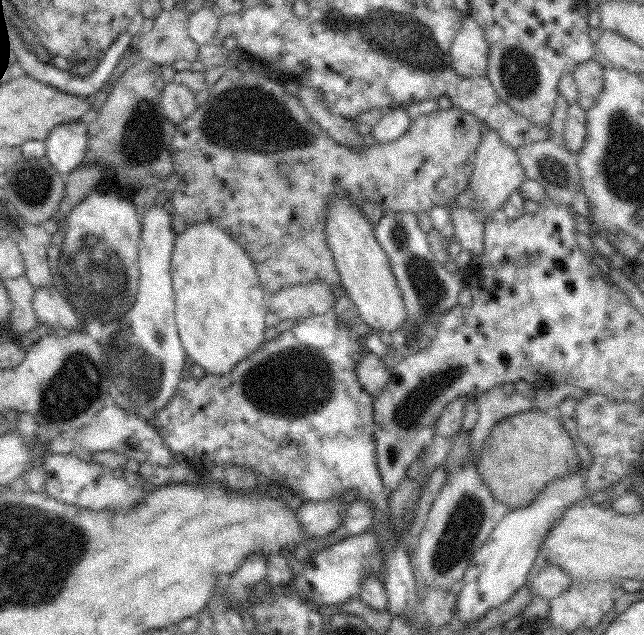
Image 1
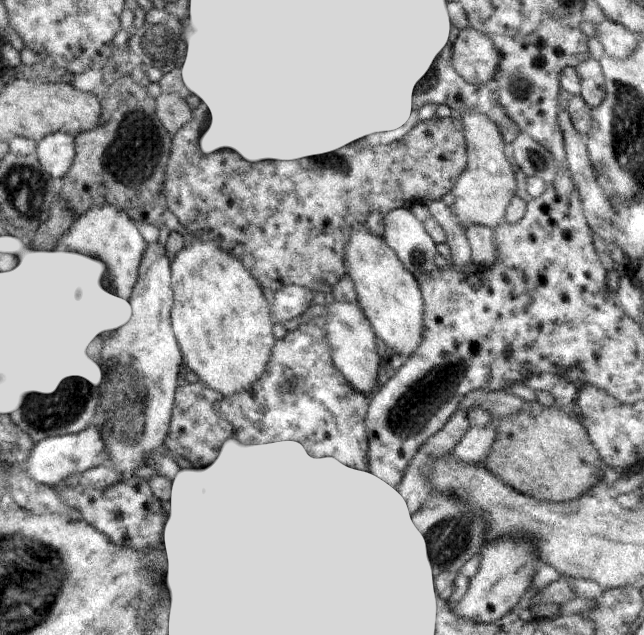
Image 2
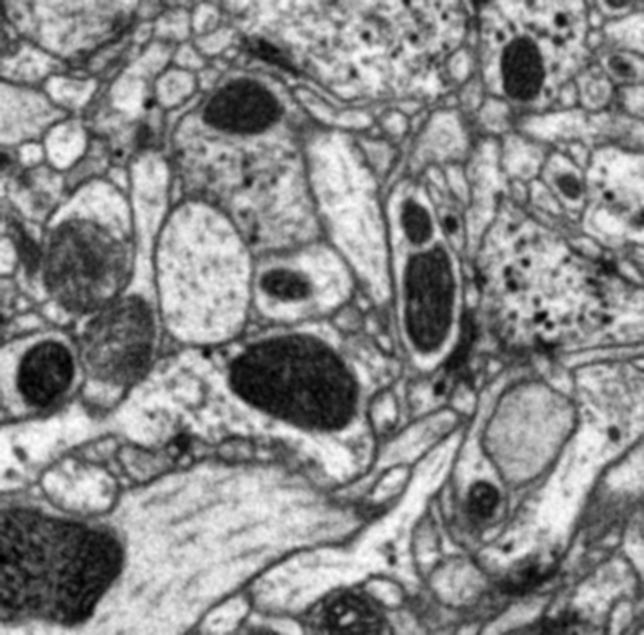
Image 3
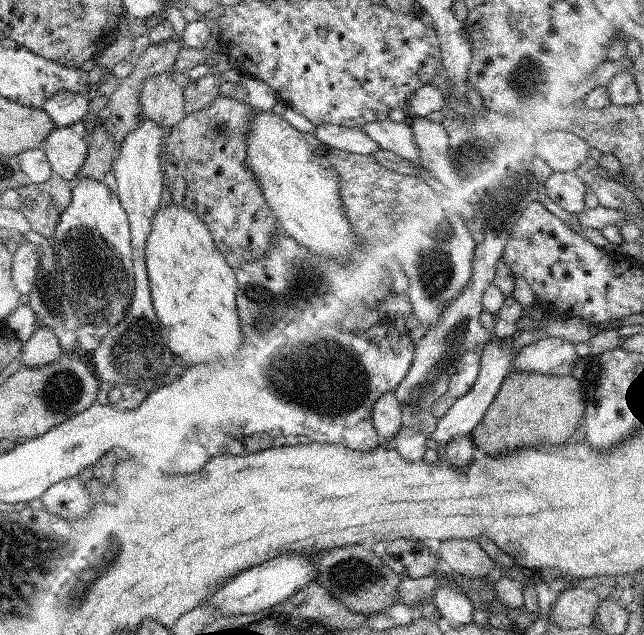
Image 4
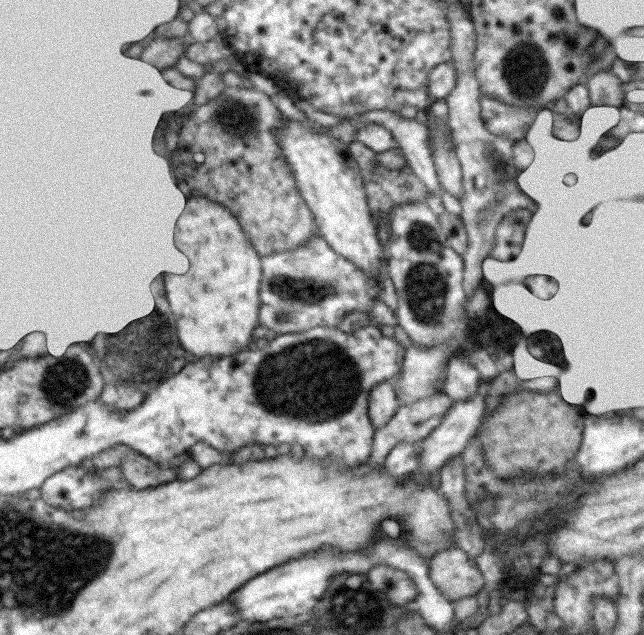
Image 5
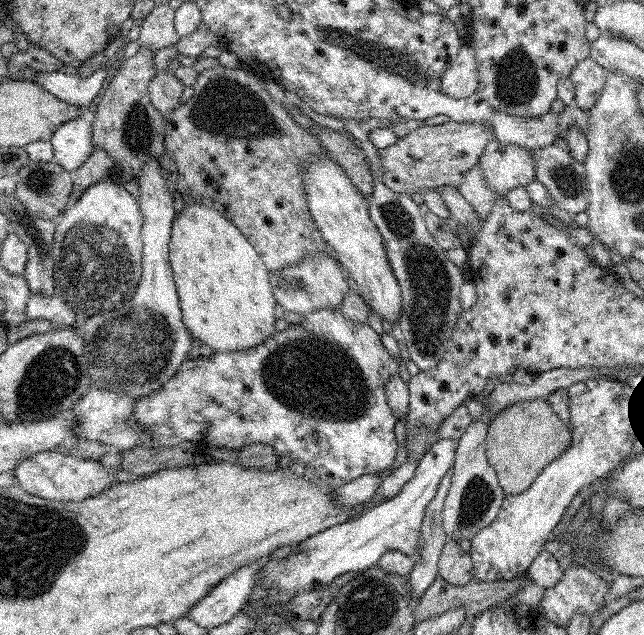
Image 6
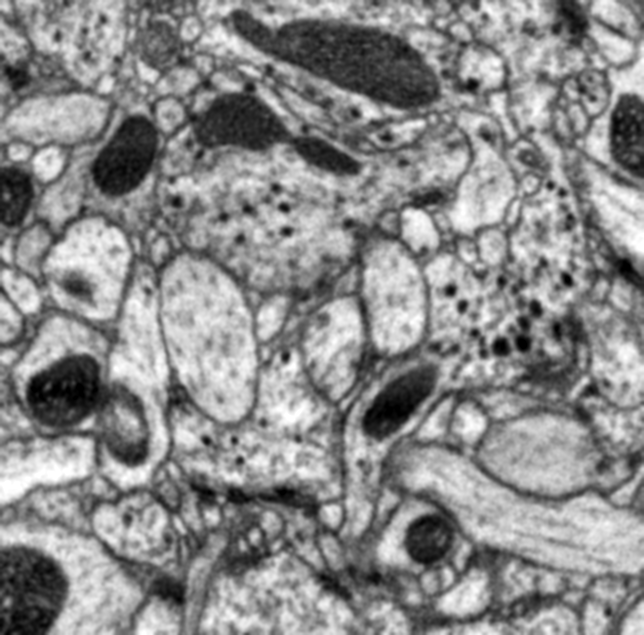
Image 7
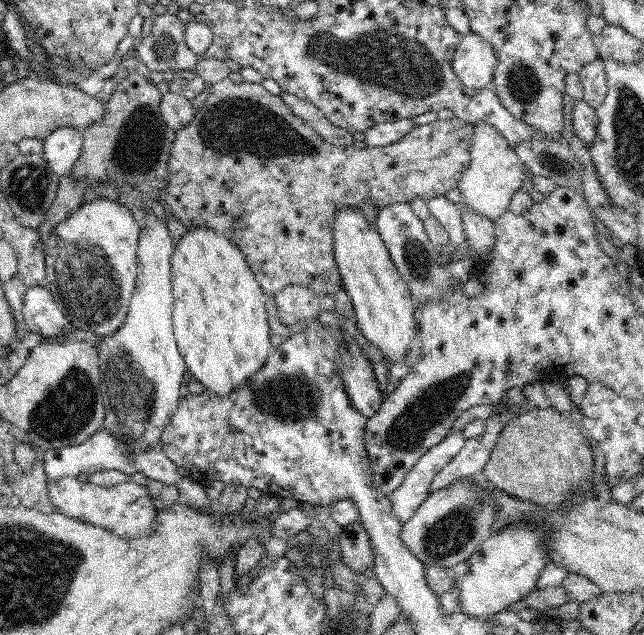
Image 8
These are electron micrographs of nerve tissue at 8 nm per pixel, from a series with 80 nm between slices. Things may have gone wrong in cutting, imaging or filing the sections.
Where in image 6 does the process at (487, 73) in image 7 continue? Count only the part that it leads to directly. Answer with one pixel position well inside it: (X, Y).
(460, 80)

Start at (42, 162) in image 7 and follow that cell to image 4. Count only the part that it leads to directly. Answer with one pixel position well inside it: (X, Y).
(66, 149)

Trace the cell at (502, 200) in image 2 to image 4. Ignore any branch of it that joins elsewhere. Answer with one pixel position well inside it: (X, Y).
(565, 152)

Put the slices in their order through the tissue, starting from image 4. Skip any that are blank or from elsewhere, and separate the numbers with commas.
4, 5, 3, 6, 1, 8, 2, 7

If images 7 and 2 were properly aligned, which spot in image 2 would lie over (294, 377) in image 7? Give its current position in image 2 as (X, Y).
(312, 359)

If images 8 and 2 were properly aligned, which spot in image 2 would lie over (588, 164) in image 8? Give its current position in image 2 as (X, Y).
(584, 168)

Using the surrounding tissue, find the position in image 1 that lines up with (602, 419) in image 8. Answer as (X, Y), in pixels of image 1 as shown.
(591, 428)

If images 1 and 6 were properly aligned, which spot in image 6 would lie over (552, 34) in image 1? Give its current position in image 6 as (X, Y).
(547, 37)

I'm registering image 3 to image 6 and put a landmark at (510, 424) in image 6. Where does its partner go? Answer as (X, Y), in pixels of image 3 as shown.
(512, 416)

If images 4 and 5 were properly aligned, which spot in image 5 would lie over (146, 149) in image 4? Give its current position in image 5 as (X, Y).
(158, 138)

